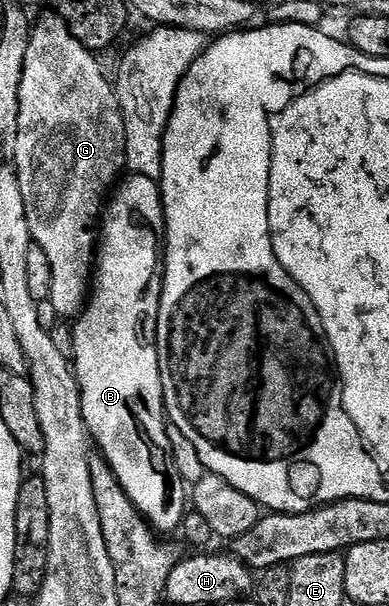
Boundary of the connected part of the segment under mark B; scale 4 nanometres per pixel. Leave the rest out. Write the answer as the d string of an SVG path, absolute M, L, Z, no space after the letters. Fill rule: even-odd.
M128 174L114 188L109 202L101 216L101 234L97 239L97 258L93 264L93 290L90 292L87 305L83 309L73 327L73 338L75 340L75 357L73 360L73 370L75 378L79 381L79 396L83 399L83 420L87 426L87 434L91 436L98 454L106 459L107 464L113 469L121 489L133 501L133 505L143 515L144 519L155 528L156 532L163 531L178 532L183 526L184 516L189 511L189 491L183 488L183 479L179 476L179 471L175 468L175 463L171 460L171 451L167 448L167 431L169 423L165 418L163 409L163 386L161 385L161 369L159 368L159 358L155 348L155 338L157 337L157 321L159 320L159 302L163 292L163 276L165 274L165 243L164 235L167 229L167 222L163 219L163 192L160 184L149 177Z

